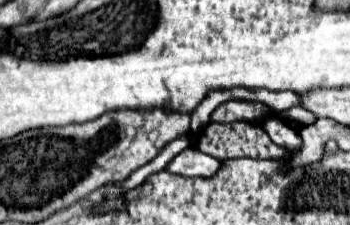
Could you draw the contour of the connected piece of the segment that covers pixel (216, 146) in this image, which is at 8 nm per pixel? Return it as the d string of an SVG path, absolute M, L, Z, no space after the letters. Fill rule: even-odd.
M209 123L197 135L197 149L219 161L235 157L281 159L285 151L275 145L257 123Z

